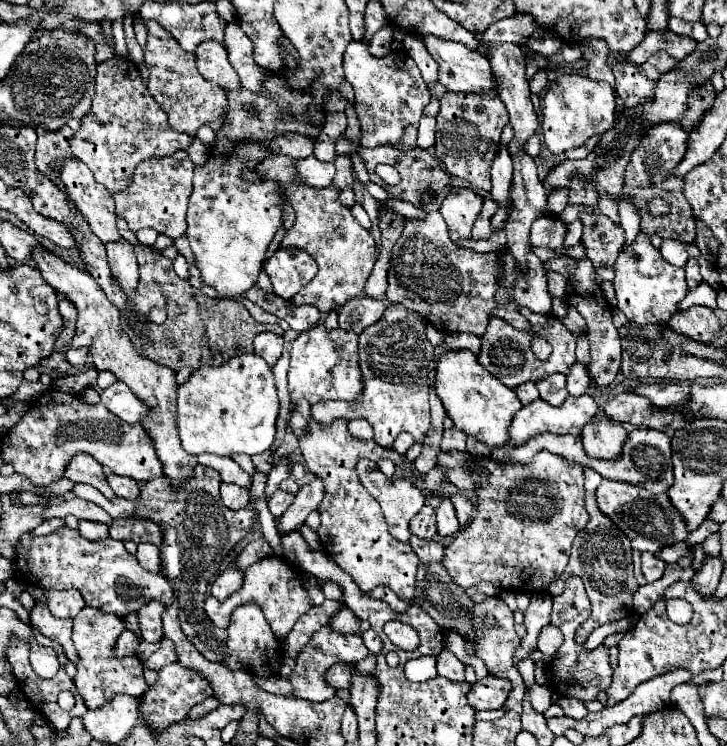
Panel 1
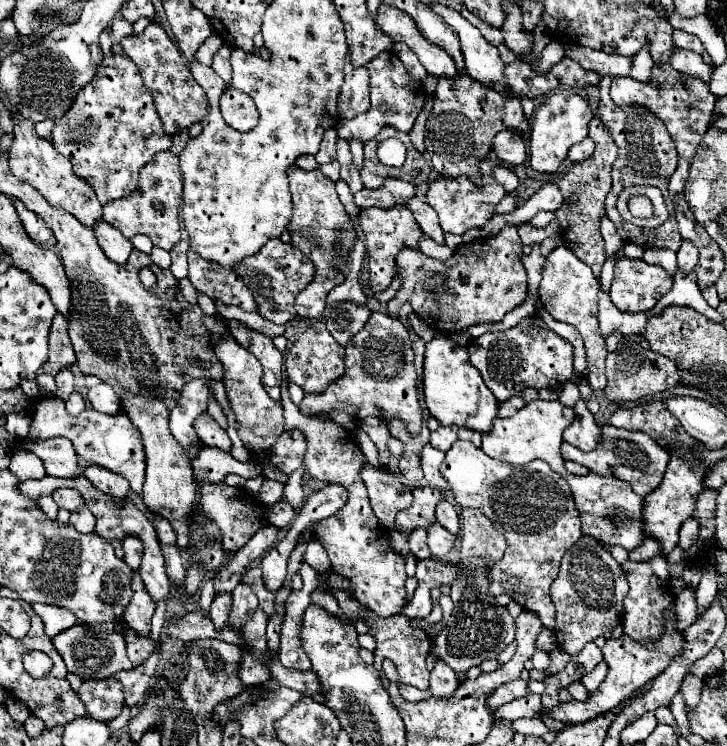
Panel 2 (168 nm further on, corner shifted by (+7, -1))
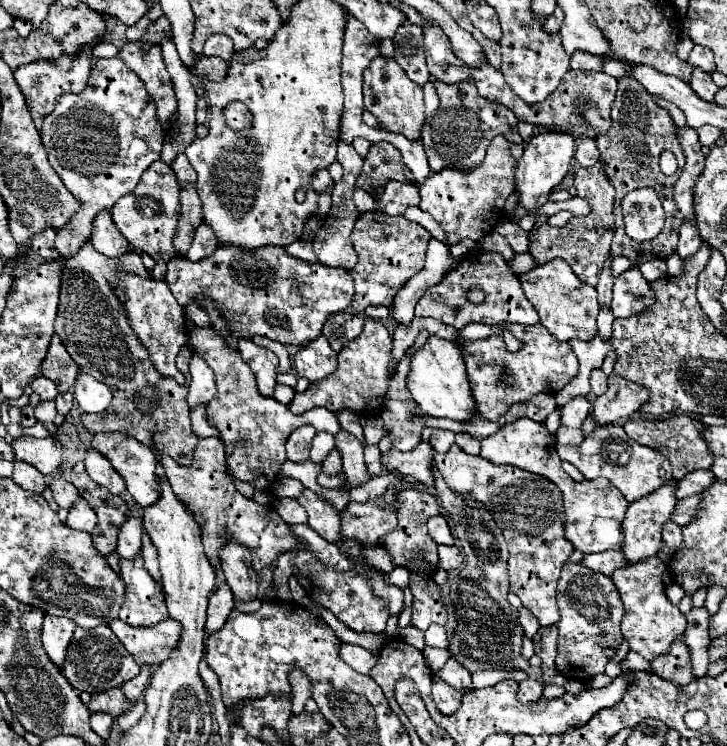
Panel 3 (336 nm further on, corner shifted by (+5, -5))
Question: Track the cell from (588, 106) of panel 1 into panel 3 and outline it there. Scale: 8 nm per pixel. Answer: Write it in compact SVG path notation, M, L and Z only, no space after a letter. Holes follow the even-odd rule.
M544 132L544 134L534 136L530 142L526 142L524 154L516 162L516 168L514 168L514 186L516 186L516 192L520 194L518 204L526 208L528 212L546 204L550 192L564 180L570 168L572 156L574 156L574 138L570 134Z

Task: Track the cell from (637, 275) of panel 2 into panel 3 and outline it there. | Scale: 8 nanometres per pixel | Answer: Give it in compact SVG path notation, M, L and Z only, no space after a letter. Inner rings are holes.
M636 266L614 280L614 298L610 310L616 318L638 314L644 310L644 306L650 306L652 302L652 290Z

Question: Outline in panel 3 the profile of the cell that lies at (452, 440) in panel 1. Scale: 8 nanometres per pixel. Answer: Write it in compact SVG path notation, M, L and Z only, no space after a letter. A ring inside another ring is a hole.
M434 428L434 430L432 430L432 436L430 436L430 444L434 446L436 452L446 452L446 450L450 450L450 446L454 444L454 434L448 432L448 430Z

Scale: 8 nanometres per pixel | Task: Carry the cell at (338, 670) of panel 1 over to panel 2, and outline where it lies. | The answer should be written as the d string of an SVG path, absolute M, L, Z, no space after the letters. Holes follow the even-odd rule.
M276 658L270 660L270 674L272 678L282 684L282 686L288 686L288 688L294 688L306 696L318 696L322 694L322 684L320 684L320 678L314 670L310 672L298 672L298 670L288 670L284 668Z

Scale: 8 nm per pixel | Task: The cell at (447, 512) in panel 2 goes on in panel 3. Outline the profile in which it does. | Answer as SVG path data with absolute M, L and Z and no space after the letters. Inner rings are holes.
M434 516L428 520L428 536L436 542L436 544L446 544L446 546L454 546L454 538L450 534L450 528L446 524L446 520L442 516Z

